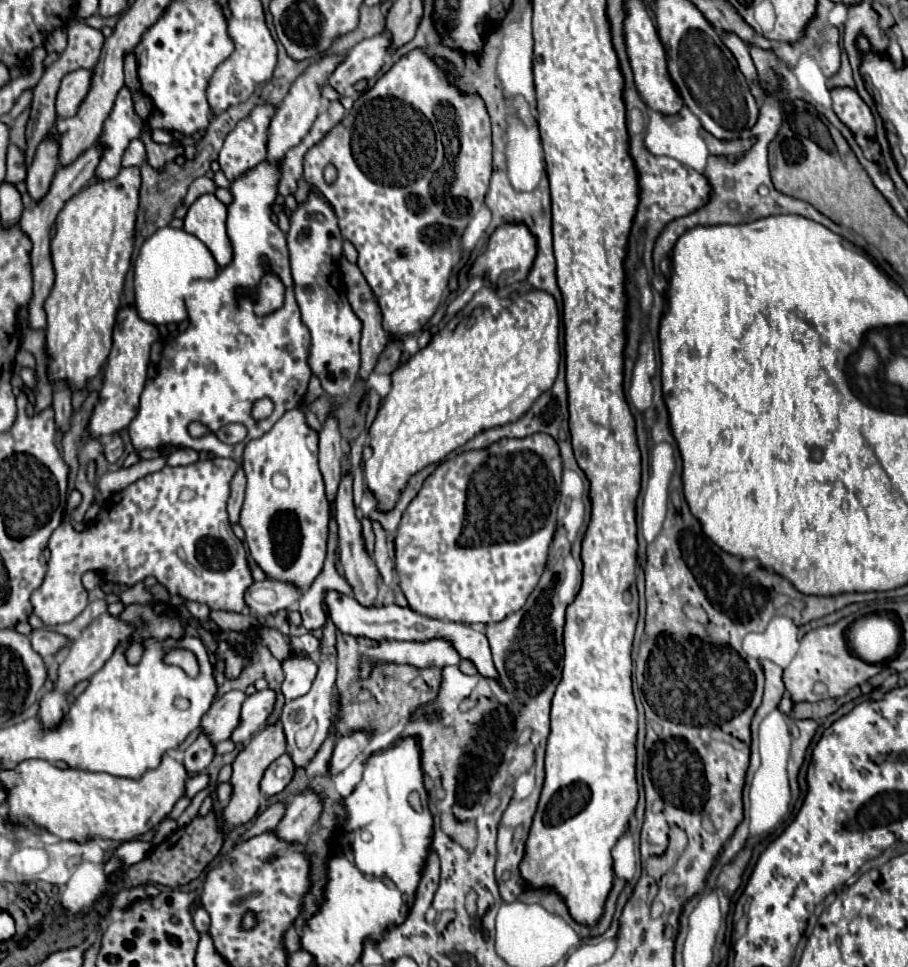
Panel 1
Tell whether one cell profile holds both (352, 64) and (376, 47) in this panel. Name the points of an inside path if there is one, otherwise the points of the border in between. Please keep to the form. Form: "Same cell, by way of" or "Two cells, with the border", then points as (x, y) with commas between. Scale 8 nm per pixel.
Same cell, by way of (361, 48)

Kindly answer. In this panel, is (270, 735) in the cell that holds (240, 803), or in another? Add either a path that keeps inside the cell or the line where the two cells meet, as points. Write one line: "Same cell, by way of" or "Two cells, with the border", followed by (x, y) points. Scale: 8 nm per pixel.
Same cell, by way of (252, 765)

